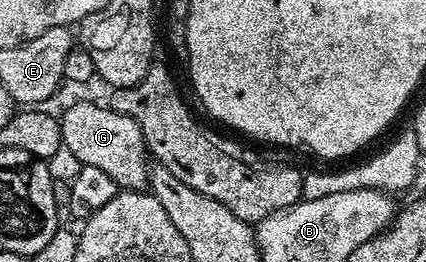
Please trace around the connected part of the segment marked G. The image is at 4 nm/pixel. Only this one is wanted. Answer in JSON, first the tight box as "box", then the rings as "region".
{"box":[59,103,150,191],"region":[[[76,103],[59,116],[63,147],[78,157],[81,165],[102,169],[120,189],[142,191],[149,186],[150,156],[144,144],[142,129],[130,117],[113,111],[111,106]]]}

